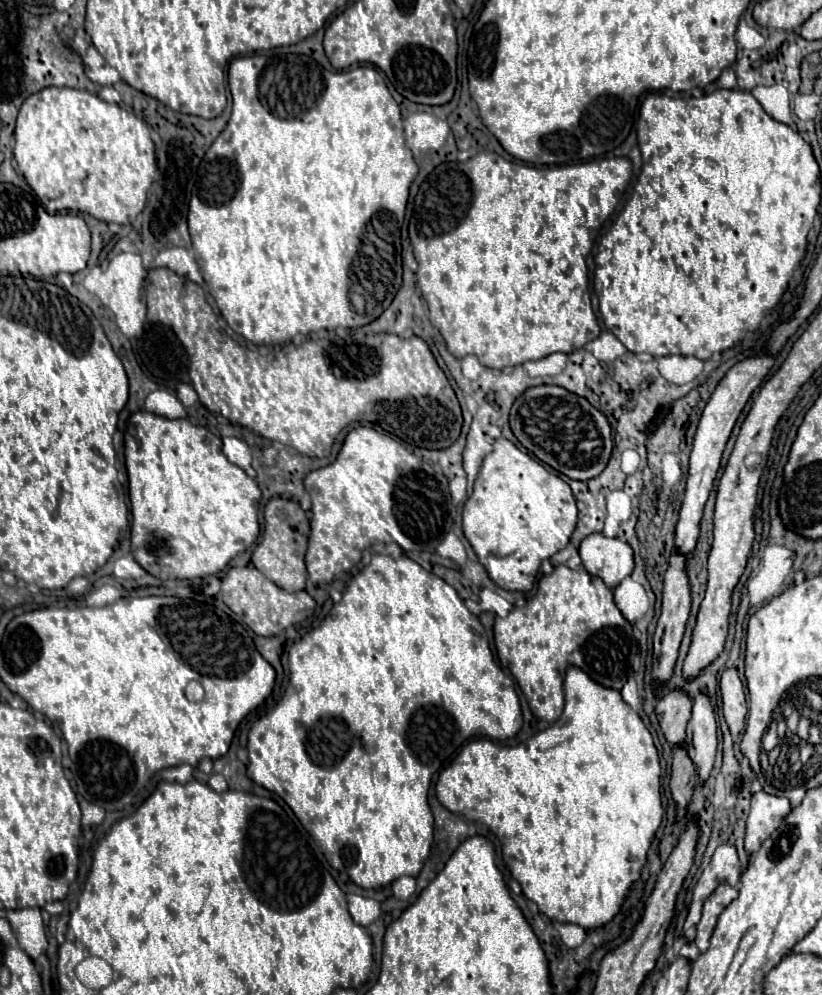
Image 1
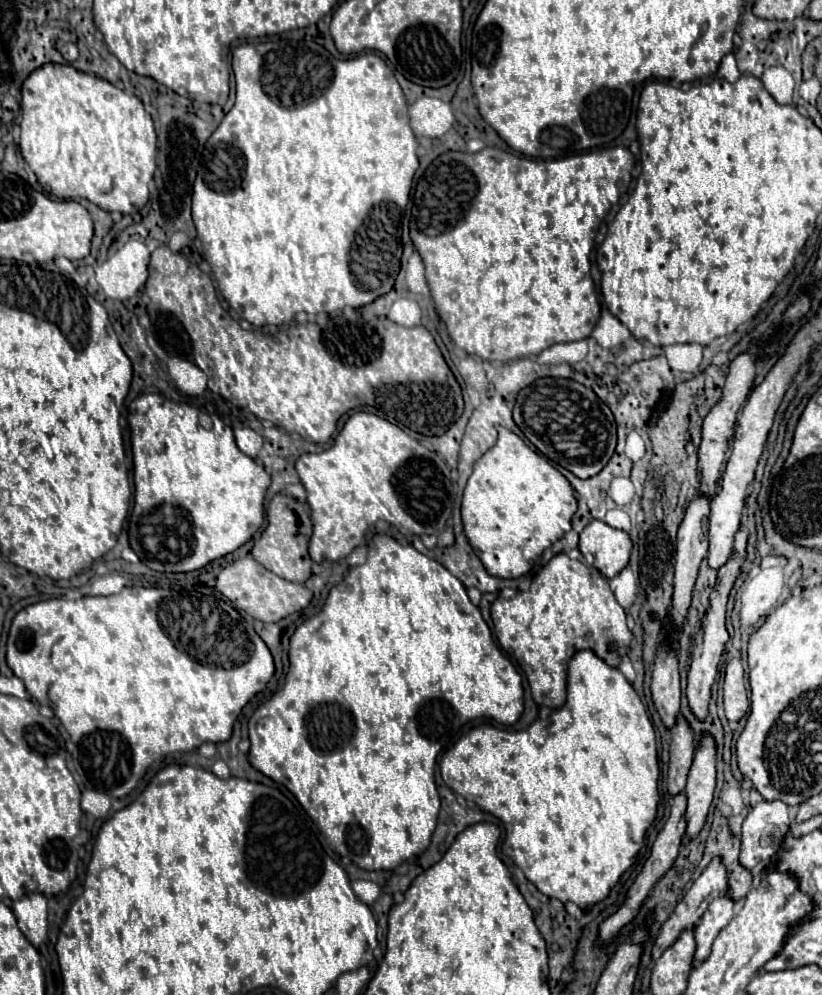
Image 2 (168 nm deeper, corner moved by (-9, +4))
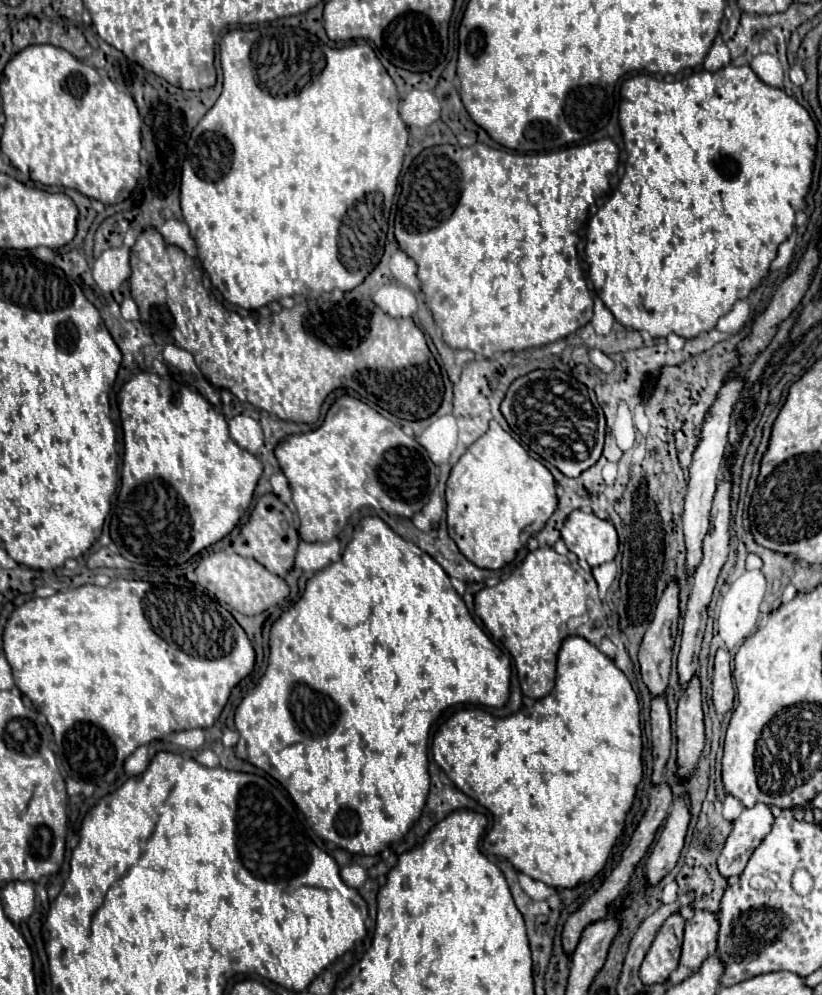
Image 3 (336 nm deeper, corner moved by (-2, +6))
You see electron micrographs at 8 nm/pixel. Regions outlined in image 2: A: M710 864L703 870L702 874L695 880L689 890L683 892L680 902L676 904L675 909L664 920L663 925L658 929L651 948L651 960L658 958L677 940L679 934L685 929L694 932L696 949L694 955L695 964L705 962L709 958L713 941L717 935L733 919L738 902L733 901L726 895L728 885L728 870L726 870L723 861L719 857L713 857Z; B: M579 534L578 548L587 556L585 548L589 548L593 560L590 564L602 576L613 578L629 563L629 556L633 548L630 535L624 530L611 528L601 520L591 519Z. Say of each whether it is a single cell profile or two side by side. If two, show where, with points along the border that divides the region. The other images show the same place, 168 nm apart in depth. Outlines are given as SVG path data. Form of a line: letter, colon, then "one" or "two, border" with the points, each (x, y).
A: two, border (725, 895), (722, 894), (716, 897), (708, 904), (692, 931)
B: one

